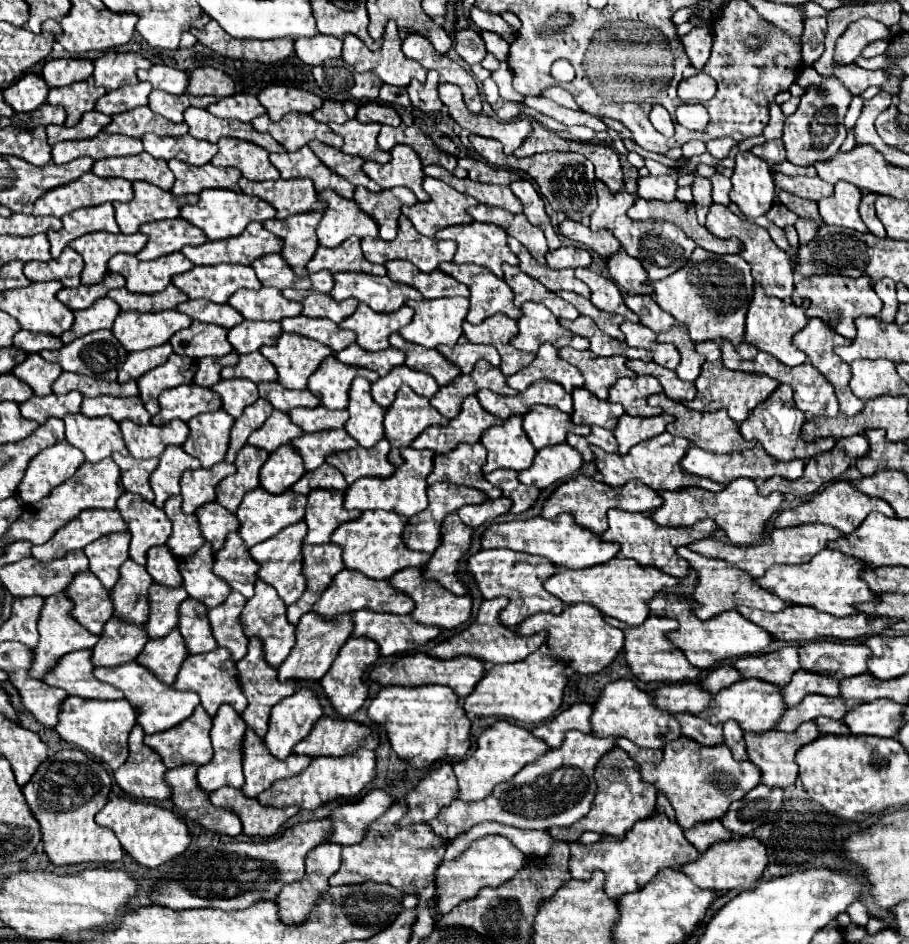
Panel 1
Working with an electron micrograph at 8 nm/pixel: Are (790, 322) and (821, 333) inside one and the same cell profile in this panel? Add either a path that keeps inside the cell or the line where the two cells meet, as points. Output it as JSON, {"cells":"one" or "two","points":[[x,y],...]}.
{"cells":"two","points":[[808,361],[807,354],[799,350],[793,344],[792,339],[797,332],[805,328],[810,319]]}

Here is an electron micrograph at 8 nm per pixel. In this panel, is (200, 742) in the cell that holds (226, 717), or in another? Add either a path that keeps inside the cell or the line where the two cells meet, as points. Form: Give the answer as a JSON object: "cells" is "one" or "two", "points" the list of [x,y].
{"cells":"two","points":[[198,767],[203,766],[203,764],[208,764],[212,760],[212,757],[214,756],[213,745],[210,737],[210,731],[212,728],[212,717]]}

